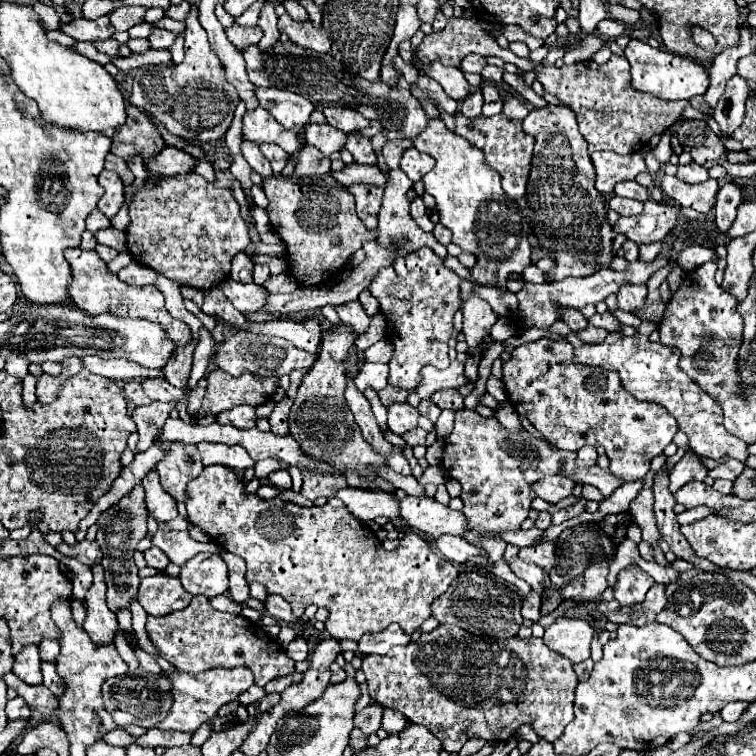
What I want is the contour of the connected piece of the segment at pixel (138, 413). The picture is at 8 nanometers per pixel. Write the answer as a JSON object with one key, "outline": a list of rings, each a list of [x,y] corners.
{"outline":[[[154,401],[146,407],[136,407],[134,413],[132,413],[132,419],[136,423],[136,431],[140,435],[138,439],[138,445],[136,445],[136,451],[134,453],[140,453],[140,451],[146,451],[152,443],[154,443],[154,433],[156,429],[162,429],[164,421],[168,419],[168,413],[174,409],[176,405],[170,403],[160,403],[160,401]]]}

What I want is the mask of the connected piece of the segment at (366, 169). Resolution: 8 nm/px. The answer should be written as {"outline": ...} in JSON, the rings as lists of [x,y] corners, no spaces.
{"outline":[[[346,165],[342,171],[330,171],[330,175],[342,183],[342,185],[350,185],[350,183],[368,183],[368,185],[376,185],[376,187],[384,187],[388,183],[388,179],[380,173],[380,169],[374,165]]]}

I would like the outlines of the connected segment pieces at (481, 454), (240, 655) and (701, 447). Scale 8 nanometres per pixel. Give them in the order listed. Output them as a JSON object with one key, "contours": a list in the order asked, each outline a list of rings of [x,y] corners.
{"contours":[[[[456,411],[456,423],[454,423],[454,431],[448,435],[446,443],[444,443],[444,455],[442,455],[442,469],[448,471],[448,477],[458,481],[462,485],[462,495],[460,499],[464,501],[464,509],[462,513],[468,519],[468,527],[474,531],[490,531],[490,533],[500,533],[500,531],[518,531],[518,523],[522,523],[528,517],[530,511],[530,503],[536,499],[534,491],[532,491],[532,483],[546,477],[546,475],[562,475],[562,477],[570,477],[570,481],[578,483],[578,485],[592,485],[596,487],[604,497],[610,497],[614,493],[616,487],[622,485],[620,479],[616,479],[608,469],[600,469],[598,465],[588,467],[586,471],[582,471],[580,467],[576,467],[576,453],[572,451],[562,451],[558,447],[552,447],[552,443],[548,443],[546,439],[538,439],[532,437],[528,431],[518,431],[518,433],[510,433],[508,429],[504,429],[496,417],[482,417],[476,411]]],[[[202,595],[194,597],[186,609],[174,611],[166,617],[148,617],[146,631],[160,655],[180,671],[200,673],[214,667],[232,669],[244,665],[254,673],[258,687],[294,673],[294,661],[278,641],[270,639],[256,623],[246,621],[242,615],[216,611]]],[[[608,333],[608,337],[598,345],[582,345],[574,349],[574,361],[582,365],[590,365],[590,367],[604,367],[608,371],[618,371],[622,387],[630,395],[662,405],[678,421],[678,429],[688,435],[688,447],[694,453],[714,459],[714,461],[720,461],[722,457],[730,457],[746,465],[746,459],[750,455],[748,445],[732,437],[722,427],[722,409],[706,391],[702,391],[678,367],[680,355],[676,347],[652,343],[644,335],[622,337],[620,333]]]]}

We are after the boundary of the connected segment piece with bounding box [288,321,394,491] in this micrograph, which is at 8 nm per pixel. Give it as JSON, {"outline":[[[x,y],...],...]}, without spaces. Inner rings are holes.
{"outline":[[[342,321],[338,325],[332,325],[324,333],[322,345],[320,345],[320,355],[318,355],[314,367],[302,379],[298,397],[290,409],[290,419],[288,419],[290,435],[302,445],[302,449],[308,455],[338,467],[338,471],[356,469],[358,475],[368,475],[370,479],[374,479],[378,485],[378,491],[390,491],[394,487],[368,469],[368,467],[386,467],[386,461],[362,439],[360,427],[356,425],[352,411],[344,399],[344,391],[346,391],[344,361],[346,361],[350,347],[354,345],[354,339],[356,339],[356,331]]]}

